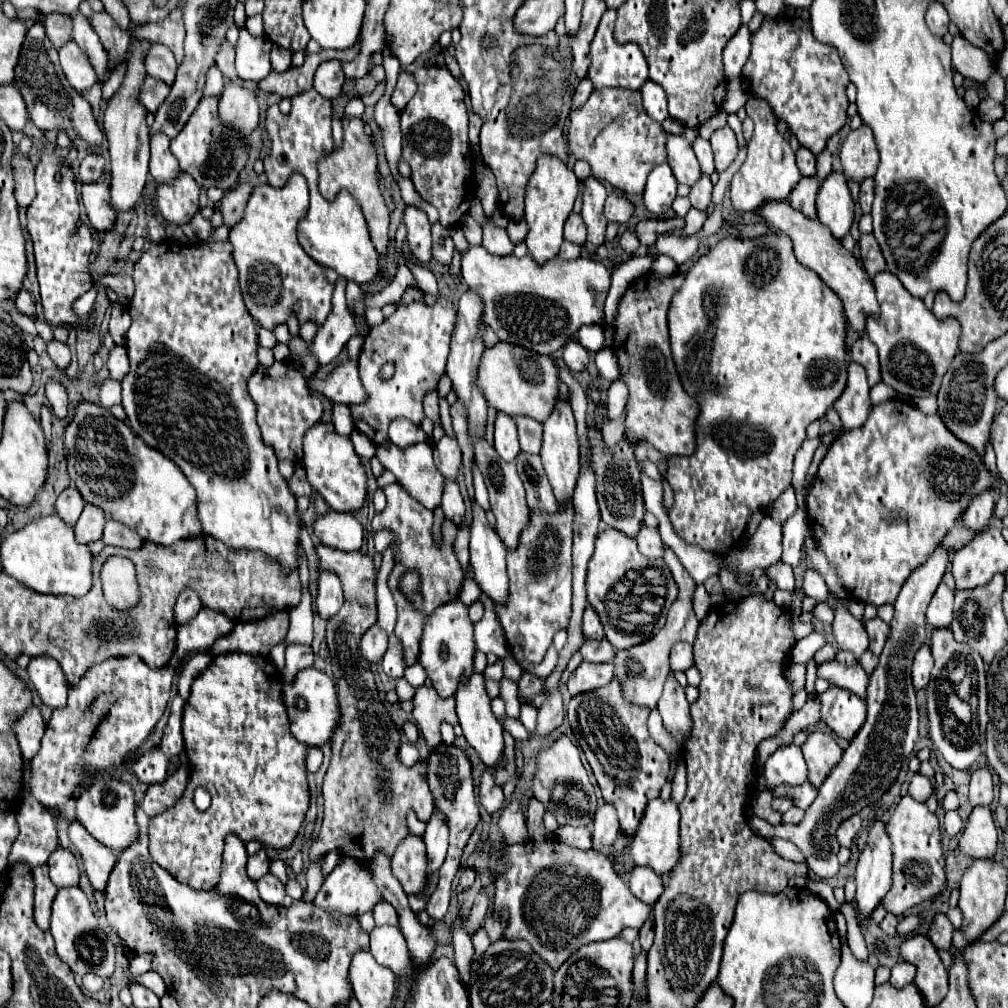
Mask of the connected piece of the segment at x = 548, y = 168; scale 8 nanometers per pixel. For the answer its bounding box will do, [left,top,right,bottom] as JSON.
[524,154,580,262]

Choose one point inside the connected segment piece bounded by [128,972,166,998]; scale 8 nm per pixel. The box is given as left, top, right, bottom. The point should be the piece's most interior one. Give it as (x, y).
(151, 980)

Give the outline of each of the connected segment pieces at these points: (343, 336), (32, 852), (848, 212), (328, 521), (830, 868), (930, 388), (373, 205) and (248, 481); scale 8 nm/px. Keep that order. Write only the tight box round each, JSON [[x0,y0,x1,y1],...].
[[288,278,358,364],[8,796,58,868],[816,172,854,240],[314,510,364,552],[772,546,948,878],[866,272,960,396],[318,116,388,252],[122,242,300,570]]

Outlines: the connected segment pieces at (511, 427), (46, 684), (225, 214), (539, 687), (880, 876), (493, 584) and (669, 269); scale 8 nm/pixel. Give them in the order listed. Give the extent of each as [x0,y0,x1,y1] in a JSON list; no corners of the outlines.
[[494,412,520,462],[26,658,66,710],[220,184,252,226],[518,672,546,700],[856,820,892,920],[470,500,508,604],[652,254,678,276]]

